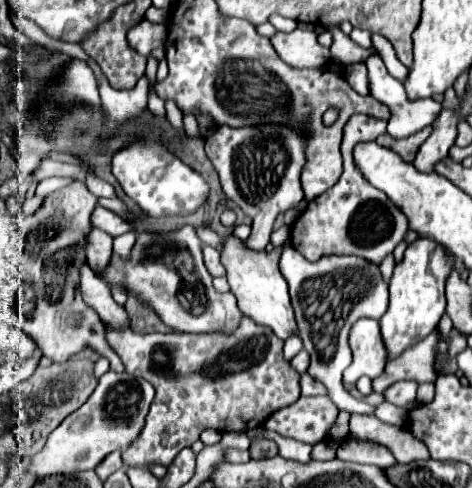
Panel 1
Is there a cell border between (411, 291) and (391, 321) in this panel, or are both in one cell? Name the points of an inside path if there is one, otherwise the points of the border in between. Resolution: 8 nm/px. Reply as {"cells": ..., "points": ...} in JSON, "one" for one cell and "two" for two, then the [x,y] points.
{"cells":"one","points":[[401,303]]}

